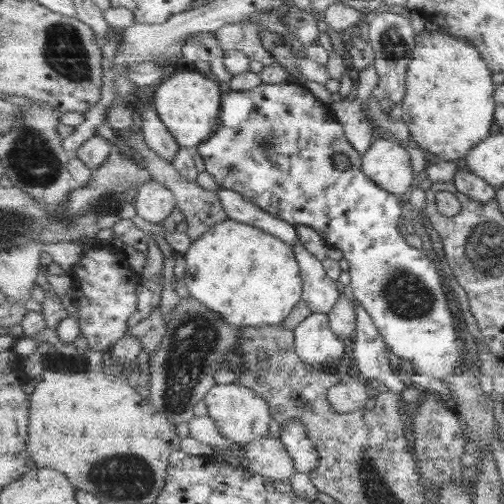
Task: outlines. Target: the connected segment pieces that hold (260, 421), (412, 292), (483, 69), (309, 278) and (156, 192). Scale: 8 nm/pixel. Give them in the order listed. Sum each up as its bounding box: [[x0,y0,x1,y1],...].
[[204,383,272,447],[196,83,467,381],[400,29,496,161],[291,244,343,314],[136,178,177,224]]

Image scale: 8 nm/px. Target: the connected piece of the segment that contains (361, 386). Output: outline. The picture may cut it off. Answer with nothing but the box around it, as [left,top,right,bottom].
[328,377,372,413]

